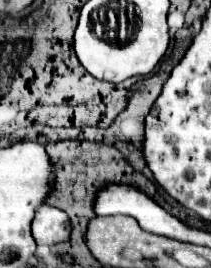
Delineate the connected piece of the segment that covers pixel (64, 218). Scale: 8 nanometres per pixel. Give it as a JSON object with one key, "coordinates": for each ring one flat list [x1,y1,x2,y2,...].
{"coordinates":[[41,205,33,219,33,237,37,245,57,245,69,241,69,215,53,205]]}

